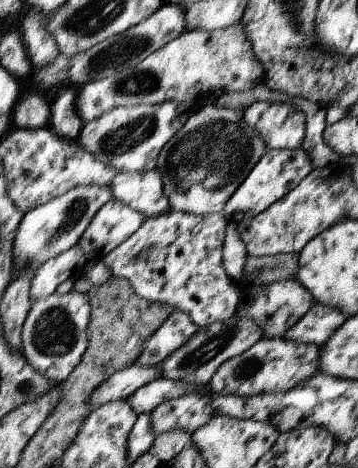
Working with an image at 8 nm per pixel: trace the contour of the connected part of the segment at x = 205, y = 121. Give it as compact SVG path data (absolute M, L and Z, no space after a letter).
M215 102L197 105L185 125L163 146L157 158L155 170L160 173L169 209L195 215L222 212L228 199L266 151L266 143L259 132L244 120L244 110L220 108Z

